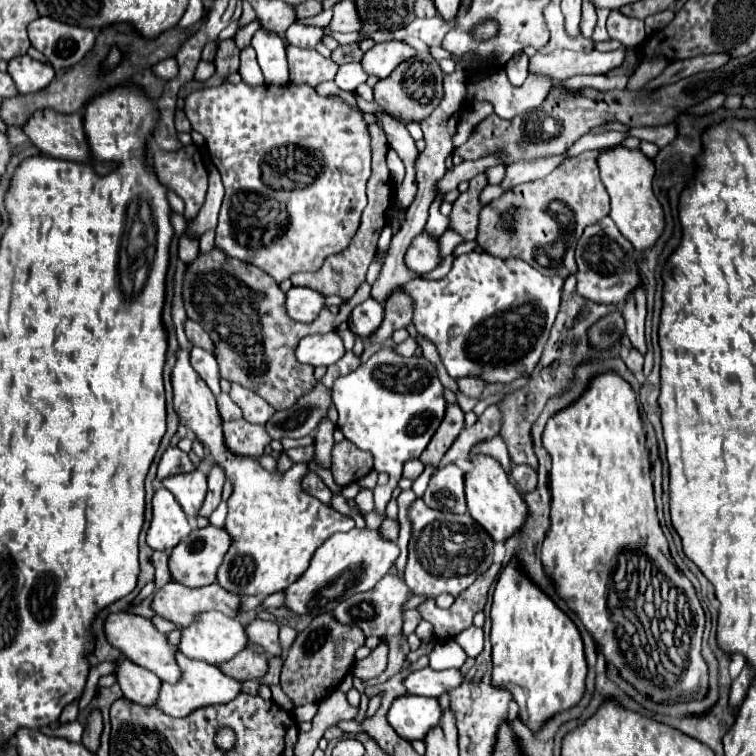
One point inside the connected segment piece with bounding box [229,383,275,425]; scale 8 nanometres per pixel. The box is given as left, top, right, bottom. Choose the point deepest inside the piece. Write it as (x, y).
(255, 410)

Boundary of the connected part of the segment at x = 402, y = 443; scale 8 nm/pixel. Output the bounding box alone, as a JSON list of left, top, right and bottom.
[331,347,447,511]

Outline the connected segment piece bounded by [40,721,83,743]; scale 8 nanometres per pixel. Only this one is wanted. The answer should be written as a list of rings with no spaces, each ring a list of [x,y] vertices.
[[[67,723],[67,725],[61,725],[56,729],[51,729],[49,726],[40,728],[43,734],[52,737],[63,737],[71,743],[81,743],[81,735],[83,735],[83,725],[81,723]]]

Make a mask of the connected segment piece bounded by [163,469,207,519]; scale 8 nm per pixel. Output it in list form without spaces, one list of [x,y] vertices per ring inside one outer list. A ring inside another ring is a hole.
[[[197,469],[191,473],[171,475],[163,479],[163,487],[173,493],[173,497],[179,501],[179,505],[191,519],[197,517],[197,511],[203,505],[207,493],[207,479],[203,471]]]

